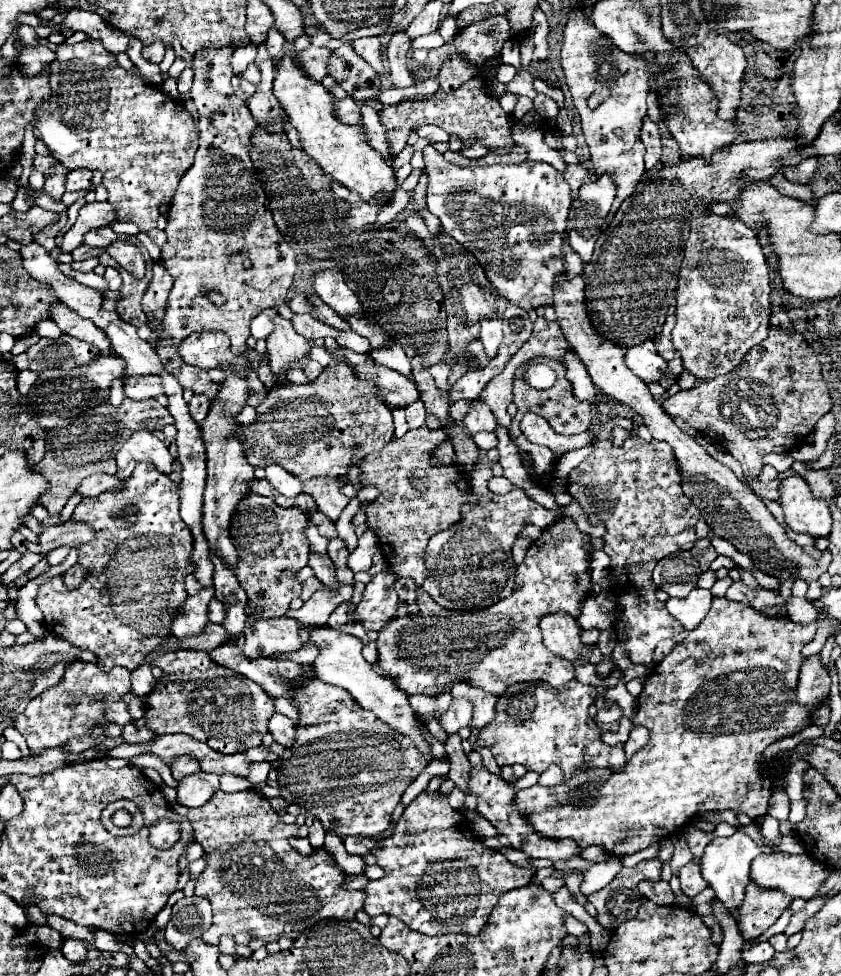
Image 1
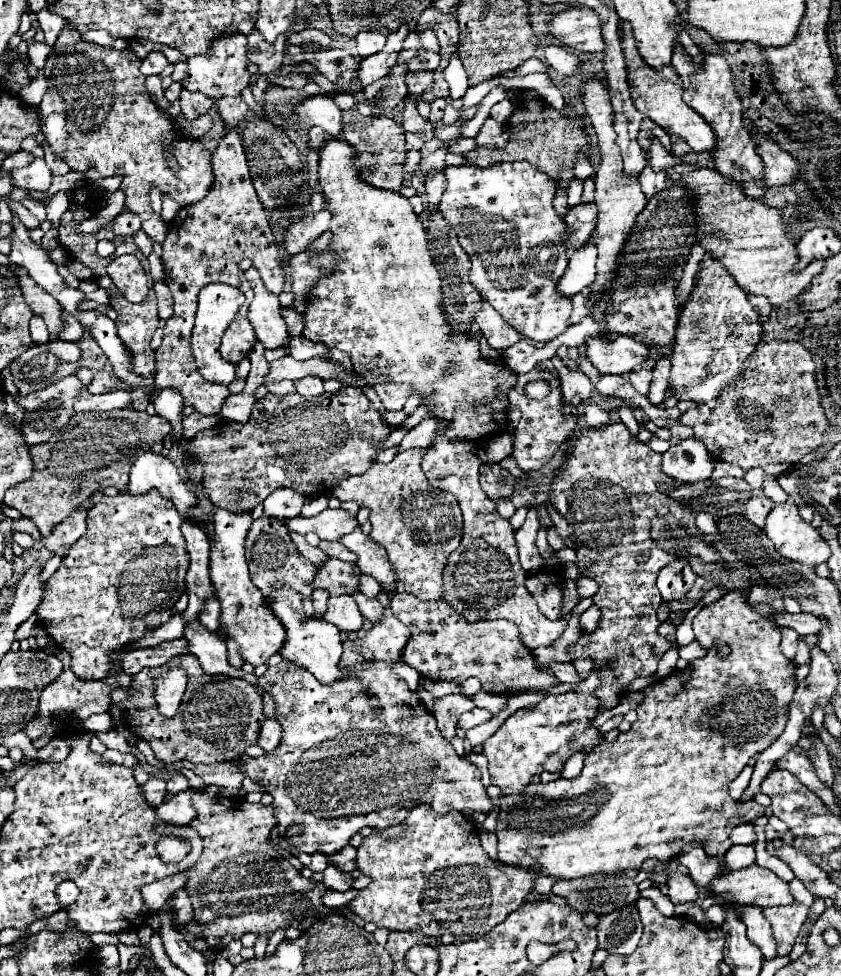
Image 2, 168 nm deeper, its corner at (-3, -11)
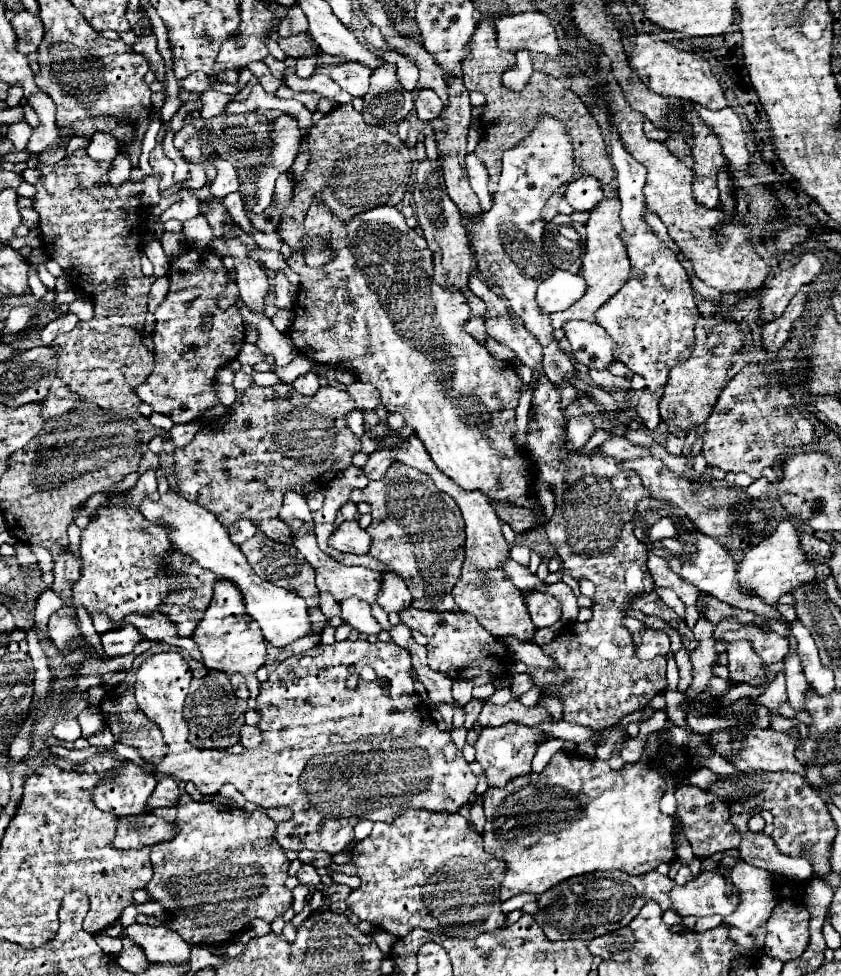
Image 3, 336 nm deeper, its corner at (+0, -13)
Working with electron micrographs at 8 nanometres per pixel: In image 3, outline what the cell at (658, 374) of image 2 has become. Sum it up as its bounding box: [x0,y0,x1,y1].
[636,389,660,429]

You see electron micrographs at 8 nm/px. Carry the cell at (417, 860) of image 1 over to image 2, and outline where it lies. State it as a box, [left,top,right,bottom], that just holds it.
[349,805,533,945]

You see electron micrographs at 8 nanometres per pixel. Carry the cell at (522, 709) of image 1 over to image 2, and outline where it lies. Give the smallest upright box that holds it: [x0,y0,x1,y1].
[483,692,603,795]

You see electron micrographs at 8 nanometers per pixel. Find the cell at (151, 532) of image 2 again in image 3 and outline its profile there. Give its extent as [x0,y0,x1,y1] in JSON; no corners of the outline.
[48,507,172,651]

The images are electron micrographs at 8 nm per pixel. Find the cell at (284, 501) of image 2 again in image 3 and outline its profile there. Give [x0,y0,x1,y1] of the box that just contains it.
[278,491,312,523]

